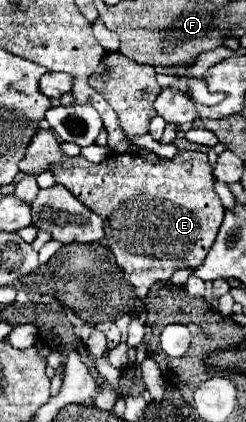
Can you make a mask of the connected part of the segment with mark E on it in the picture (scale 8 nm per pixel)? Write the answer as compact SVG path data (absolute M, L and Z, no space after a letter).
M41 129L29 143L27 155L21 161L19 169L29 175L39 175L41 171L49 169L55 177L55 183L65 185L87 209L103 219L107 245L133 287L151 287L159 281L165 283L177 269L195 269L197 265L201 265L217 237L225 215L221 199L213 191L213 173L205 153L179 151L173 159L161 159L159 163L149 163L139 153L113 153L103 163L95 165L83 157L67 157L61 151L60 142L55 135Z

